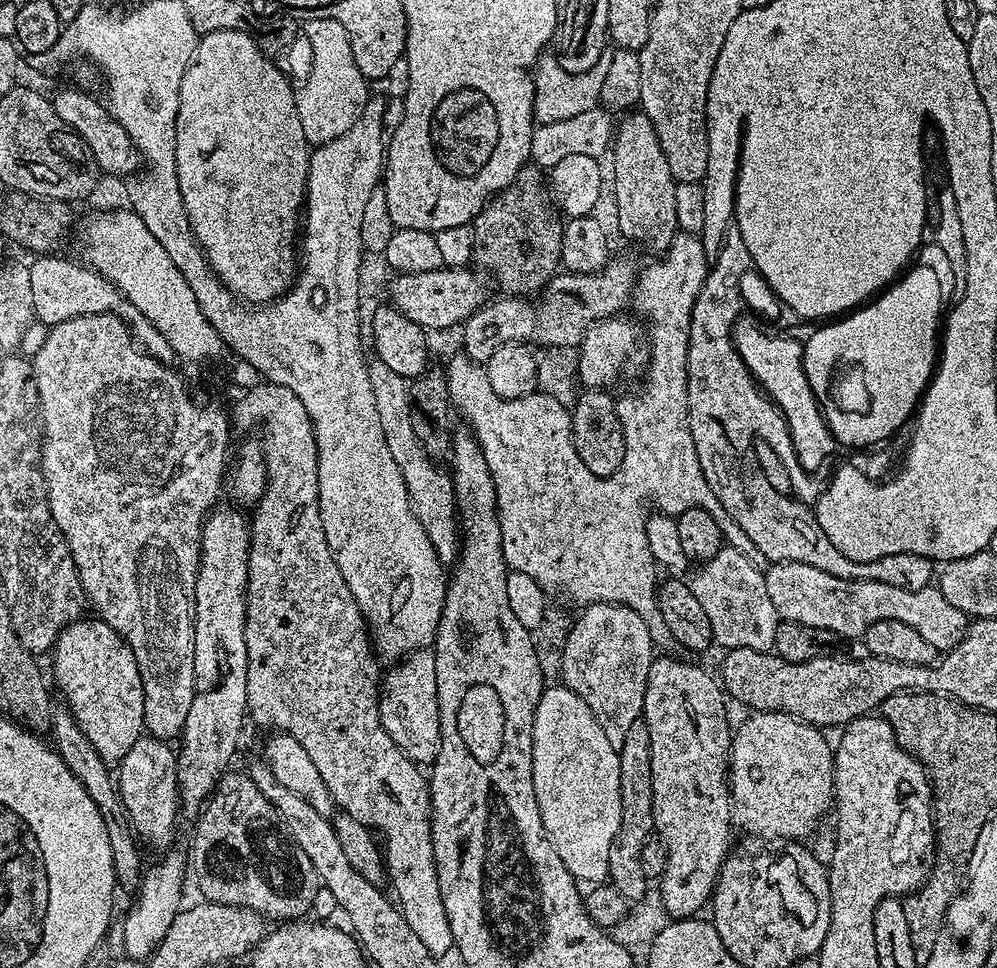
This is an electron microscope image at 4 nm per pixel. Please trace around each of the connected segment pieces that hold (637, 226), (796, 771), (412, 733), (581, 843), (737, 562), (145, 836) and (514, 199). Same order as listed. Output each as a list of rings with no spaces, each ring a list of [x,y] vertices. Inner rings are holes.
[[[639,110],[627,113],[624,121],[619,121],[614,132],[614,143],[610,148],[612,158],[612,176],[610,172],[610,192],[616,195],[616,224],[620,232],[628,240],[641,244],[648,252],[667,252],[670,242],[678,231],[678,210],[674,210],[674,190],[676,179],[670,174],[670,166],[666,163],[666,154],[662,154],[662,142],[658,142],[658,134],[654,134],[652,120],[646,118]]]
[[[753,711],[735,729],[732,738],[732,754],[730,757],[730,791],[732,793],[732,823],[737,829],[740,828],[744,832],[753,832],[756,836],[781,836],[784,842],[800,842],[808,836],[816,828],[816,819],[823,814],[824,811],[829,811],[830,805],[834,800],[834,748],[824,736],[817,725],[808,724],[805,720],[797,720],[796,717],[786,714],[785,712],[757,712]]]
[[[423,648],[405,656],[383,673],[380,681],[380,724],[394,742],[418,766],[431,766],[438,758],[442,742],[436,653]]]
[[[563,686],[545,687],[534,714],[532,731],[532,781],[538,810],[542,814],[542,826],[552,841],[562,866],[578,882],[588,886],[600,886],[608,880],[610,846],[622,822],[622,794],[620,793],[620,754],[610,746],[598,718],[586,706],[586,702],[574,690]]]
[[[725,546],[714,554],[714,558],[703,561],[696,573],[690,576],[690,583],[694,590],[694,598],[702,606],[702,611],[710,618],[710,630],[713,641],[721,644],[721,649],[745,648],[746,650],[769,651],[776,643],[776,627],[782,622],[774,610],[774,602],[770,602],[770,594],[766,594],[766,578],[764,572],[746,558],[746,554],[739,552],[737,548]]]
[[[145,734],[130,746],[130,754],[118,764],[120,800],[130,824],[141,841],[149,840],[159,850],[168,850],[175,845],[172,843],[176,840],[176,819],[182,816],[176,758],[171,743]]]
[[[532,162],[525,164],[524,169],[514,178],[514,182],[503,188],[501,192],[497,192],[488,201],[487,206],[476,215],[471,225],[476,243],[472,248],[472,259],[477,265],[480,263],[496,279],[497,286],[502,290],[501,293],[529,297],[547,286],[553,276],[561,271],[560,255],[565,221],[552,199],[545,169],[537,167],[536,164]]]

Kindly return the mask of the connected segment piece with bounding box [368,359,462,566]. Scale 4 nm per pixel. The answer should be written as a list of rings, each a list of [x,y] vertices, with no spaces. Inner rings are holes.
[[[378,359],[368,365],[370,374],[370,390],[374,390],[374,406],[378,410],[378,423],[382,425],[382,438],[386,438],[386,447],[398,462],[398,470],[402,470],[402,480],[406,482],[408,497],[412,503],[414,514],[426,530],[426,538],[434,546],[436,556],[444,566],[457,563],[462,543],[458,531],[458,513],[456,510],[456,488],[452,485],[451,475],[443,472],[440,466],[422,450],[422,442],[418,442],[418,434],[414,434],[414,426],[410,419],[409,381],[403,376],[394,374]]]

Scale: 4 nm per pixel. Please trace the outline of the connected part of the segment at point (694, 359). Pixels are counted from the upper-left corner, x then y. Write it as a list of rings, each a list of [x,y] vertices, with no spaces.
[[[729,227],[724,244],[711,261],[708,277],[694,302],[692,321],[690,322],[690,342],[688,343],[688,425],[690,438],[694,438],[694,450],[698,454],[698,462],[702,466],[702,474],[706,474],[706,482],[710,482],[710,490],[714,490],[714,498],[722,502],[722,506],[742,526],[749,536],[750,542],[762,550],[762,554],[772,564],[782,562],[802,562],[806,566],[814,566],[818,570],[826,570],[826,574],[834,574],[843,580],[873,580],[886,582],[886,586],[898,586],[901,590],[922,590],[929,587],[934,580],[934,564],[922,554],[890,554],[890,558],[878,558],[873,564],[859,564],[846,554],[835,548],[834,542],[822,534],[822,526],[818,526],[815,511],[808,508],[800,500],[779,492],[772,485],[770,477],[764,473],[760,460],[756,457],[756,440],[761,440],[784,464],[792,464],[796,459],[796,451],[792,445],[792,435],[784,414],[768,399],[755,378],[750,374],[746,362],[738,354],[732,341],[732,328],[736,319],[742,314],[742,301],[739,294],[739,278],[752,268],[750,250],[746,250],[746,242],[742,242],[742,234],[735,227]]]

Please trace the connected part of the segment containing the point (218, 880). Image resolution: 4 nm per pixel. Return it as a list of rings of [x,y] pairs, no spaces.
[[[229,770],[221,776],[207,805],[195,817],[192,856],[190,852],[191,875],[192,872],[196,875],[196,884],[205,901],[254,910],[268,922],[299,921],[311,913],[315,895],[322,887],[321,880],[310,858],[306,858],[306,854],[302,854],[300,847],[288,837],[262,790],[258,790],[258,786],[254,786],[252,779],[243,771],[236,771]]]

